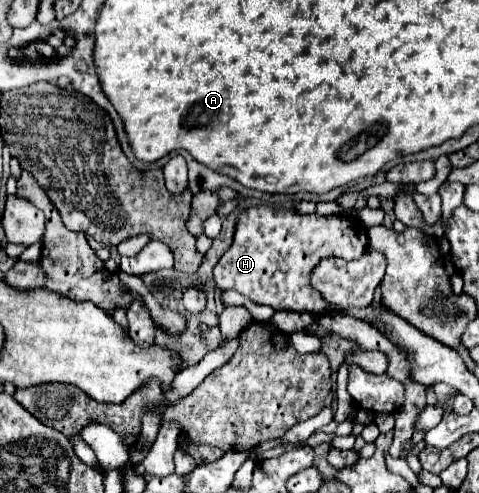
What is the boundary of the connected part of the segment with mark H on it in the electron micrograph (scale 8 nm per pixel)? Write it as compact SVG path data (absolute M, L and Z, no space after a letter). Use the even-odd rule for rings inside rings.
M251 207L239 215L237 231L233 245L225 251L219 263L213 269L215 283L219 289L235 289L241 295L247 295L259 305L269 305L275 311L323 311L329 303L311 287L309 277L315 265L319 265L325 257L341 257L341 259L357 259L367 249L367 227L357 221L353 215L301 215L293 209L285 207Z

